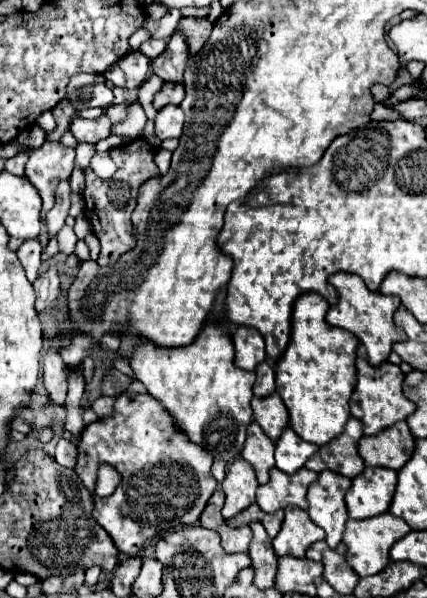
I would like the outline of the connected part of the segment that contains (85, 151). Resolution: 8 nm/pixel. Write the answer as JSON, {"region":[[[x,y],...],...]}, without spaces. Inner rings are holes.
{"region":[[[79,143],[75,163],[77,163],[81,169],[87,169],[93,155],[95,155],[95,145],[93,145],[93,143]]]}

